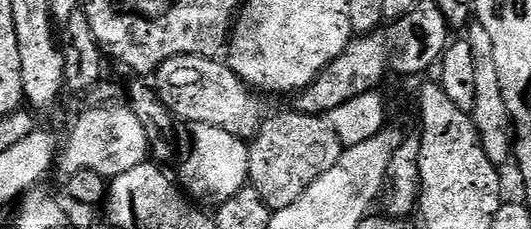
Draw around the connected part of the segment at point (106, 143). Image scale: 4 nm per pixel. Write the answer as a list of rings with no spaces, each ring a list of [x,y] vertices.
[[[112,102],[102,106],[91,106],[88,107],[88,112],[83,112],[76,118],[75,125],[72,126],[71,133],[67,136],[67,145],[64,148],[62,145],[61,155],[57,160],[58,167],[63,167],[64,173],[93,170],[105,178],[110,178],[125,174],[125,170],[133,170],[133,166],[144,163],[148,159],[149,145],[145,134],[145,126],[141,126],[137,114],[133,114],[130,107],[123,105],[122,108],[121,105],[122,103]]]

